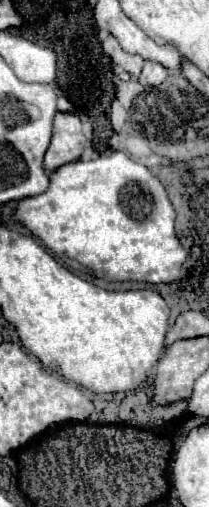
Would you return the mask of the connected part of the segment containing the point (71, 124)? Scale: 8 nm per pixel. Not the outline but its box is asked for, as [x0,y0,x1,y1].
[44,112,84,172]

